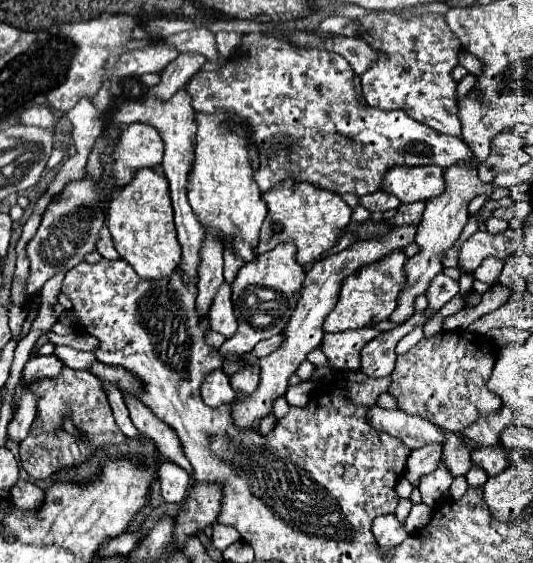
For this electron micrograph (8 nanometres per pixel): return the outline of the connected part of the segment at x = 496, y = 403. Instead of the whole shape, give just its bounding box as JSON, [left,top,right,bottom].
[388,331,502,433]

